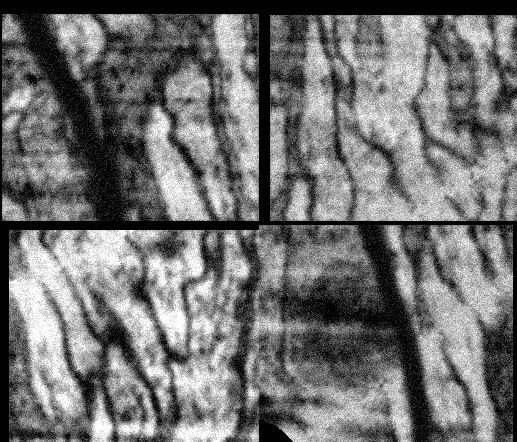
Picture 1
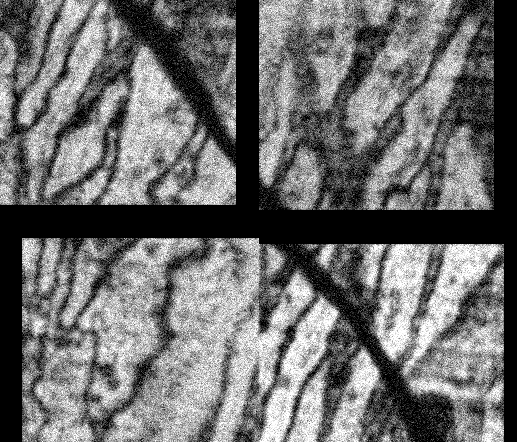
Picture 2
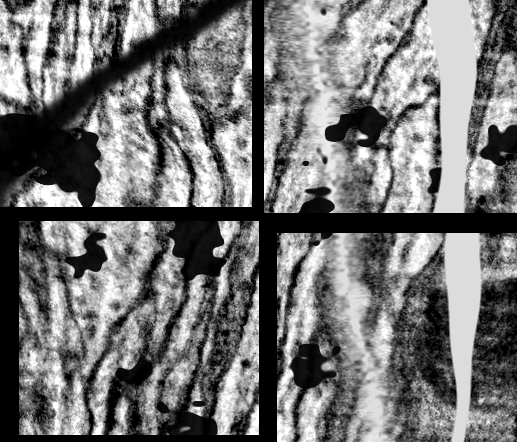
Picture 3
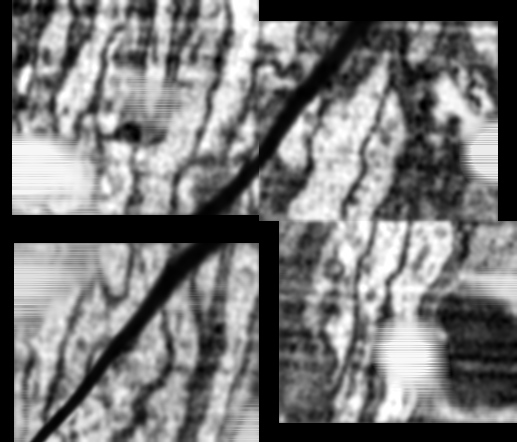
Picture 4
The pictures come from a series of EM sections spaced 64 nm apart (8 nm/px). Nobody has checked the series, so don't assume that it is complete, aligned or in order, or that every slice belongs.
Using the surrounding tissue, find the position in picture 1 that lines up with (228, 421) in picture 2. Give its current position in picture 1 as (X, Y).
(54, 382)

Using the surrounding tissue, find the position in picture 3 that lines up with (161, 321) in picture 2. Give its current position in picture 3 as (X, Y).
(138, 231)

